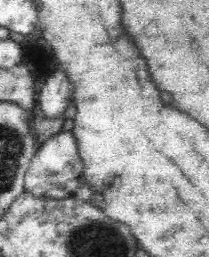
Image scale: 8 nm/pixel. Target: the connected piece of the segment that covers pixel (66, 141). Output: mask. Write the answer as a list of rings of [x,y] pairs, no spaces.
[[[61,131],[40,144],[24,176],[24,190],[45,199],[91,200],[93,189],[82,175],[83,160],[78,152],[73,131]]]

